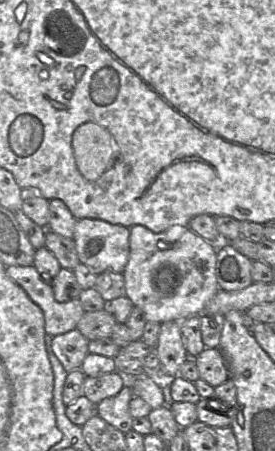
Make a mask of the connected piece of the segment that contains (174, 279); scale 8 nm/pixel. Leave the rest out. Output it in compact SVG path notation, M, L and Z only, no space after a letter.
M135 225L130 230L130 252L127 265L123 271L125 296L135 307L140 308L149 322L165 323L204 313L205 307L220 290L216 278L216 261L218 243L211 243L188 226L172 226L163 232Z

